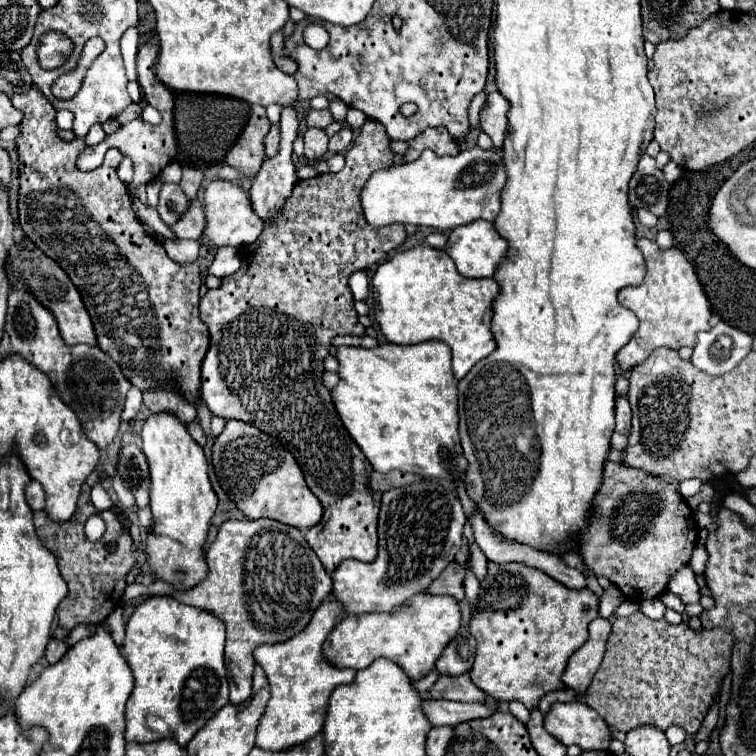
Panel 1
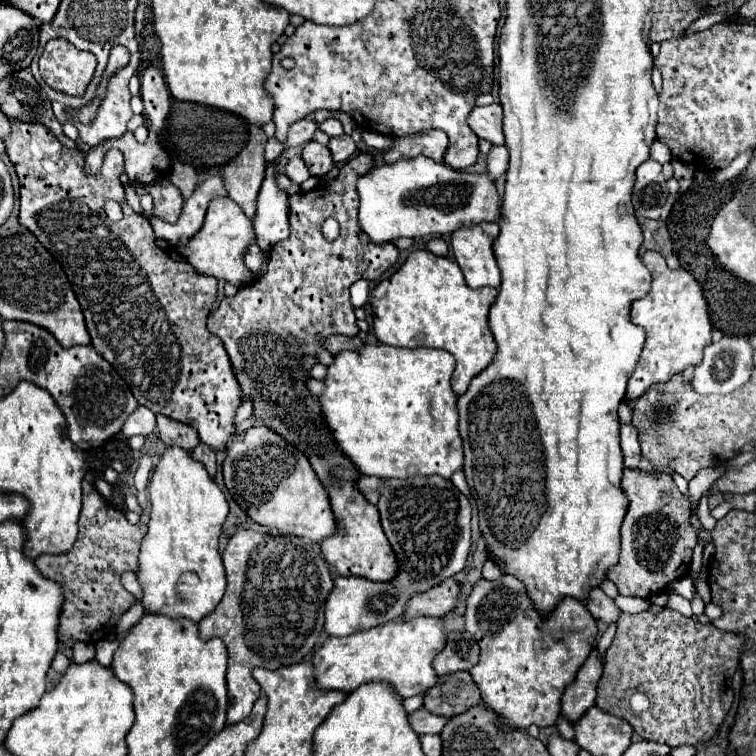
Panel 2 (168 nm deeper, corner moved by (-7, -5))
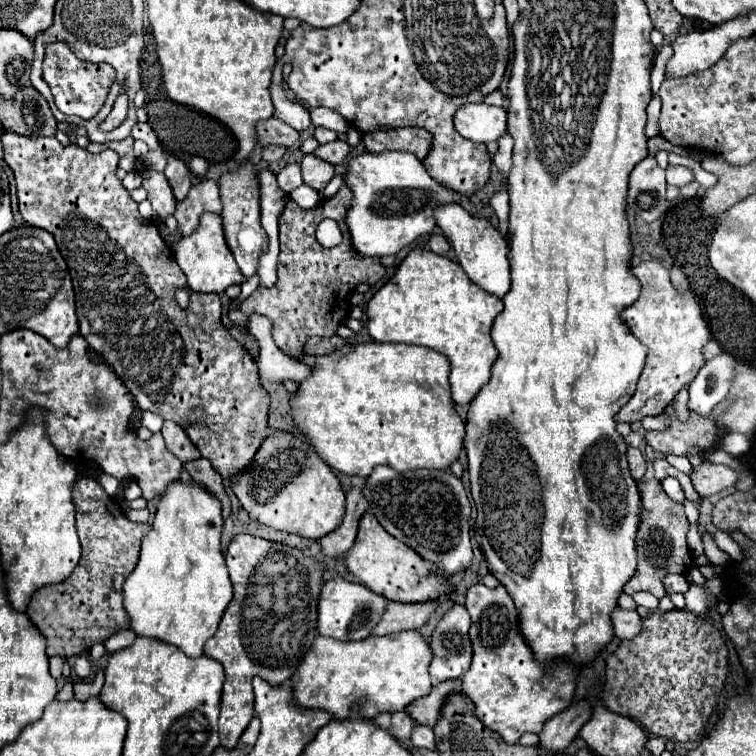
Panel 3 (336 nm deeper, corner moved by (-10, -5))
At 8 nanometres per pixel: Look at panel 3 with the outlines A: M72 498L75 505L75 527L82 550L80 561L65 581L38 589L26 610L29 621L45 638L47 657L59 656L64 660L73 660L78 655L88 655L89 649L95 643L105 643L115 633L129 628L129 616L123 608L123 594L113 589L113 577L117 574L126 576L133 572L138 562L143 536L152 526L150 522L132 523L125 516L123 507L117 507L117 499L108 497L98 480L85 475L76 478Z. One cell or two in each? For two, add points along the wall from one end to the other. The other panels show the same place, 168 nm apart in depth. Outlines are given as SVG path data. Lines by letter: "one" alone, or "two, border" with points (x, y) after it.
A: one

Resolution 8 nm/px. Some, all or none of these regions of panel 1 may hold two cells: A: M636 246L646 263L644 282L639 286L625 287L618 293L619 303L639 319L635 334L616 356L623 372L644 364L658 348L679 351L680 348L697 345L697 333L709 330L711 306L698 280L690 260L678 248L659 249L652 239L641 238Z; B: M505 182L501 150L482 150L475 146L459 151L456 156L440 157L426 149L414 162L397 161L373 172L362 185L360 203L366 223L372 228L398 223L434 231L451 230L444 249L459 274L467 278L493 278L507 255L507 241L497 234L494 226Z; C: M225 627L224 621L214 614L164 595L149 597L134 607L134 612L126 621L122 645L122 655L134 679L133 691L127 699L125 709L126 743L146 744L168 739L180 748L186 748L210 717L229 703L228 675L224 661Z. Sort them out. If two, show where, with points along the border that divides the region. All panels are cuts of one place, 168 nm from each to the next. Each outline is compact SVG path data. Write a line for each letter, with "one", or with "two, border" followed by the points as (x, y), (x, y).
A: one
B: two, border (493, 223), (485, 219), (475, 219), (468, 224), (456, 227), (452, 231)
C: one

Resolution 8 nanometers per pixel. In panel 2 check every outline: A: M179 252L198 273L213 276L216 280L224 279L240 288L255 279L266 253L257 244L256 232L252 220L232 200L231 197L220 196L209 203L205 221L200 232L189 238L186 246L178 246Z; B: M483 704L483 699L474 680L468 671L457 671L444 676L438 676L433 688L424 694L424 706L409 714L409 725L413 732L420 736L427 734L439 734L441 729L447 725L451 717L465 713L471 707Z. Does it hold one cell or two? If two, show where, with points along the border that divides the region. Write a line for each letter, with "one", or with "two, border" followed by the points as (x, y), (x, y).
A: two, border (256, 244), (251, 243), (242, 258), (243, 262), (255, 273)
B: two, border (424, 706), (429, 712), (449, 718)

